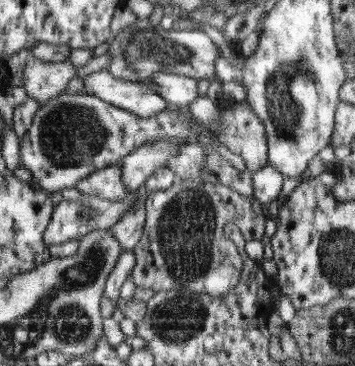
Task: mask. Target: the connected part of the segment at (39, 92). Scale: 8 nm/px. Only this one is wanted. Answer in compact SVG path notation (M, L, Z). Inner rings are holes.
M32 55L23 69L23 83L26 94L45 105L49 99L67 91L68 83L75 79L76 66L70 62L48 63Z

